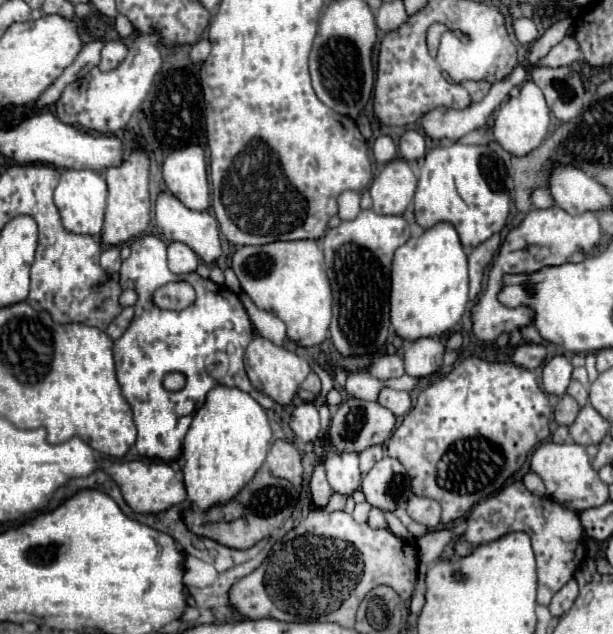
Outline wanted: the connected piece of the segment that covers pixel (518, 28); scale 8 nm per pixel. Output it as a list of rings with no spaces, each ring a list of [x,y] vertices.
[[[514,18],[512,26],[514,26],[516,40],[520,44],[530,44],[530,42],[534,42],[538,38],[538,30],[536,30],[536,26],[534,26],[534,22],[530,18]]]

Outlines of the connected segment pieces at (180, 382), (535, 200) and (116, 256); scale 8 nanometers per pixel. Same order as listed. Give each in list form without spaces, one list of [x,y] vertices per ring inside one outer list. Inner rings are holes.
[[[171,373],[164,378],[164,387],[170,391],[177,391],[185,386],[186,378],[180,373]]]
[[[536,190],[532,194],[532,204],[534,204],[534,208],[552,208],[554,200],[548,190]]]
[[[106,246],[104,250],[102,250],[102,256],[100,256],[100,266],[104,268],[104,272],[108,272],[110,276],[114,274],[114,272],[118,272],[118,268],[120,268],[120,248],[118,246]]]

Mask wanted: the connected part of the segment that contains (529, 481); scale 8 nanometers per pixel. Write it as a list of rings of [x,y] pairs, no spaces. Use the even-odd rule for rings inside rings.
[[[528,472],[526,476],[524,476],[524,486],[532,492],[532,494],[536,494],[536,496],[544,496],[544,482],[540,480],[540,476],[536,476],[534,472]]]

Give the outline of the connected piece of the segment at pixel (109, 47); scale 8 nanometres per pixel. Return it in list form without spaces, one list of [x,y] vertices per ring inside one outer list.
[[[122,40],[106,42],[106,44],[104,44],[104,48],[102,48],[102,60],[100,60],[98,68],[100,68],[100,70],[104,70],[104,72],[108,72],[108,70],[116,68],[116,66],[124,60],[126,52],[128,52],[128,48],[126,48],[126,44],[124,44]]]

